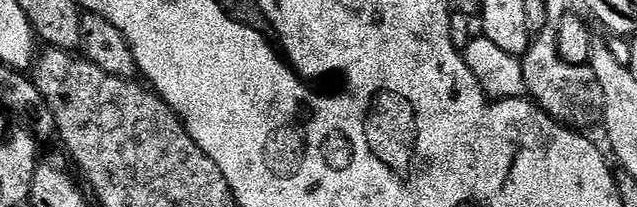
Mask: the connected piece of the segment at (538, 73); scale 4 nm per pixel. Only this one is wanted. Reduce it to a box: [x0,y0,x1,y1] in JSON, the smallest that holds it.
[522,24,605,131]

